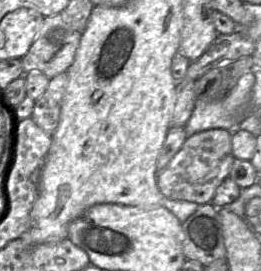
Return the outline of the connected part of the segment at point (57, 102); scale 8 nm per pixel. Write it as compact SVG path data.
M67 72L54 76L45 92L35 101L31 118L49 134L54 134L59 126L67 82Z

